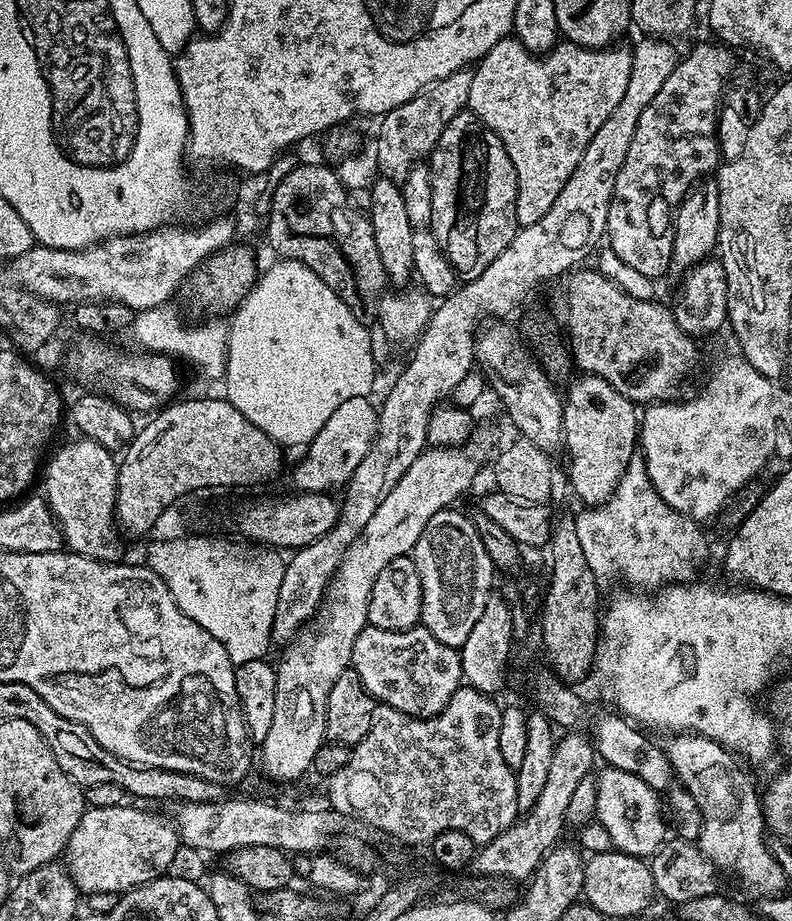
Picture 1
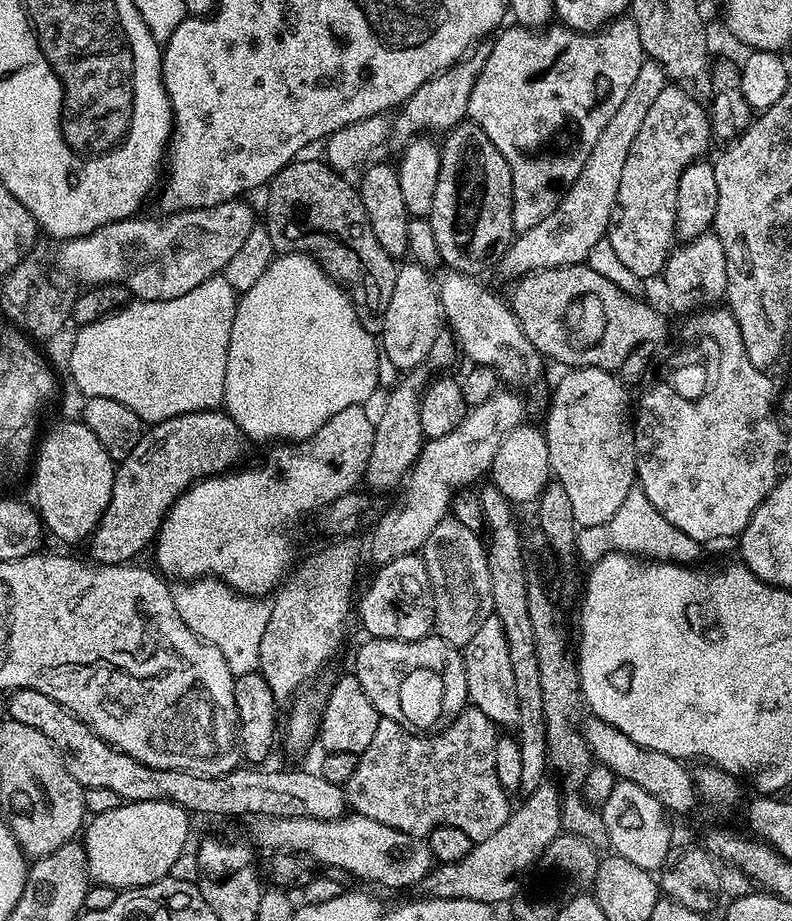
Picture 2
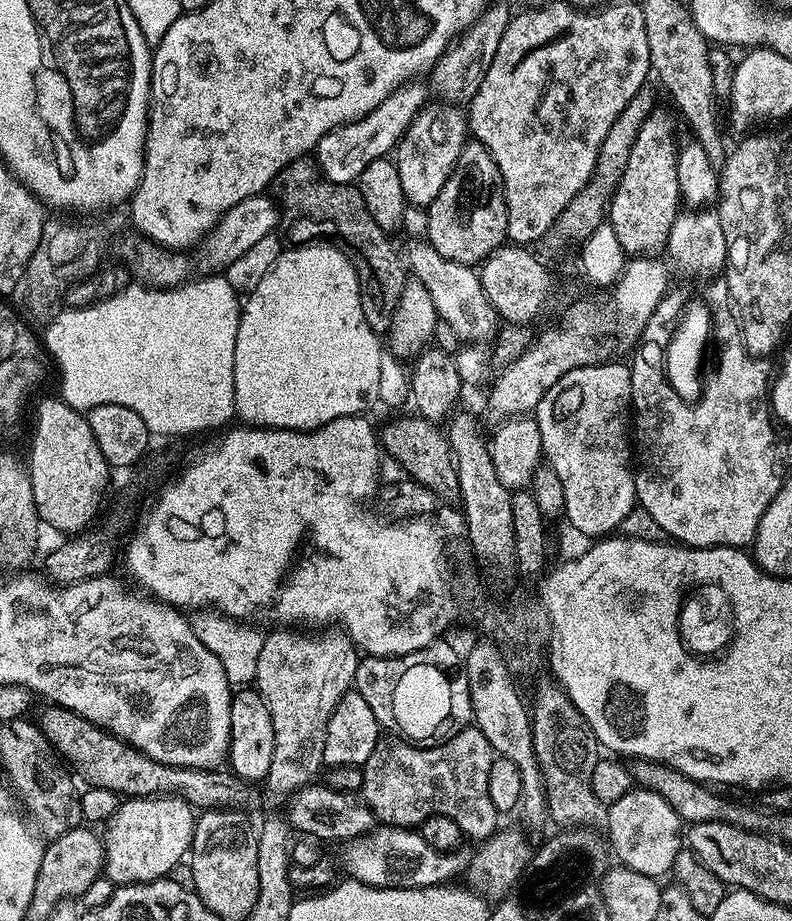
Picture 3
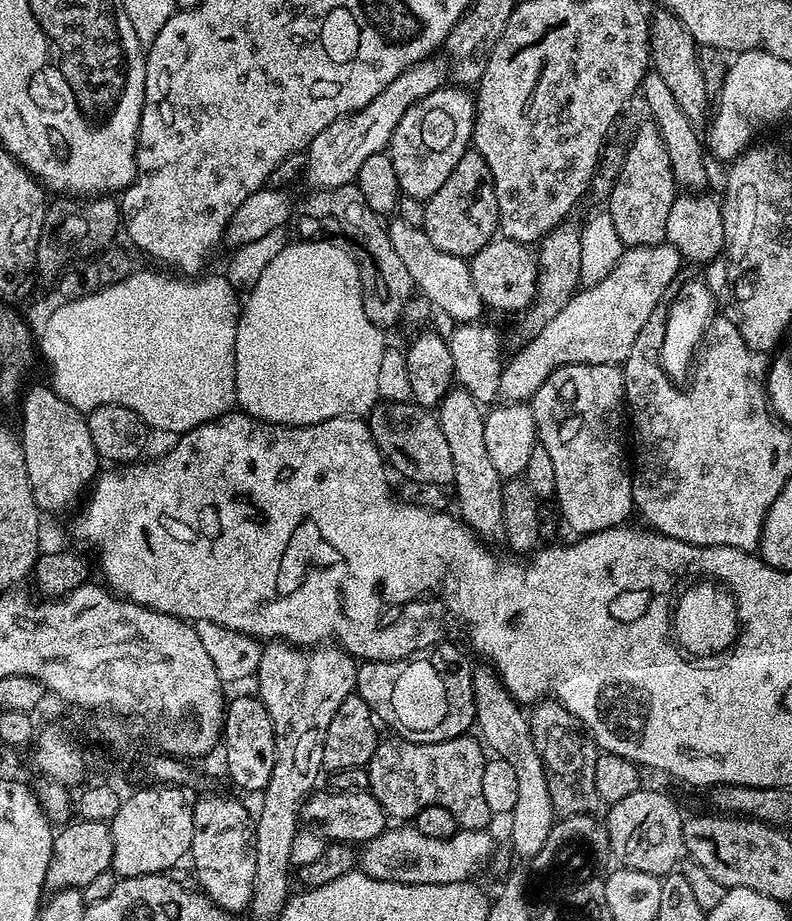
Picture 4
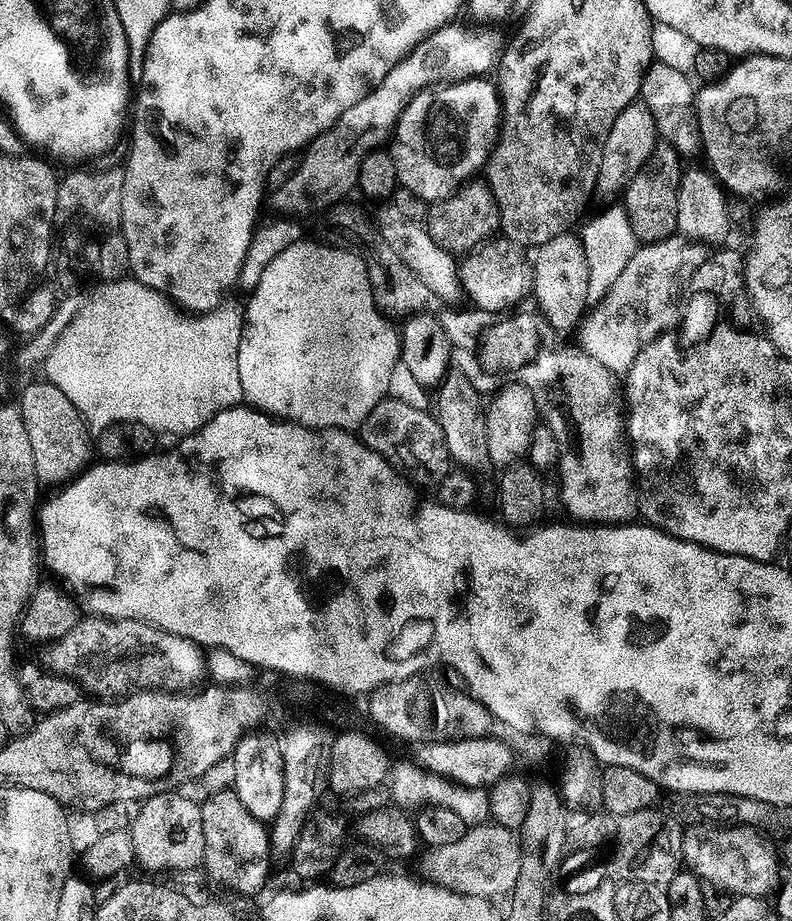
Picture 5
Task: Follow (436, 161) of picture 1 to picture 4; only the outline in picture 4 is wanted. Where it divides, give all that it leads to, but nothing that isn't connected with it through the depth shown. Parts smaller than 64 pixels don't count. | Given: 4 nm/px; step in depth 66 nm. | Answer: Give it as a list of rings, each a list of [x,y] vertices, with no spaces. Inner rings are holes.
[[[470,150],[460,159],[458,166],[454,166],[454,174],[450,174],[439,190],[428,197],[424,209],[424,233],[446,254],[471,258],[491,242],[500,226],[498,194],[490,166],[479,152]]]

